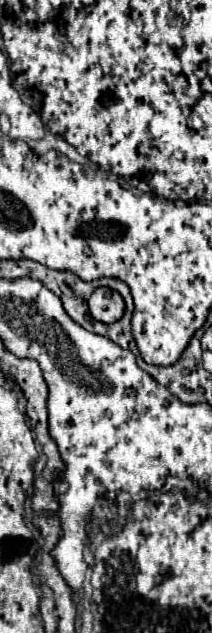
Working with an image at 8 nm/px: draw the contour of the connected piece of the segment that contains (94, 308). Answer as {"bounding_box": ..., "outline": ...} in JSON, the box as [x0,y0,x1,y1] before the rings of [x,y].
{"bounding_box":[89,288,125,322],"outline":[[[97,288],[89,298],[89,312],[99,322],[117,322],[125,312],[125,302],[119,292],[111,288]]]}

